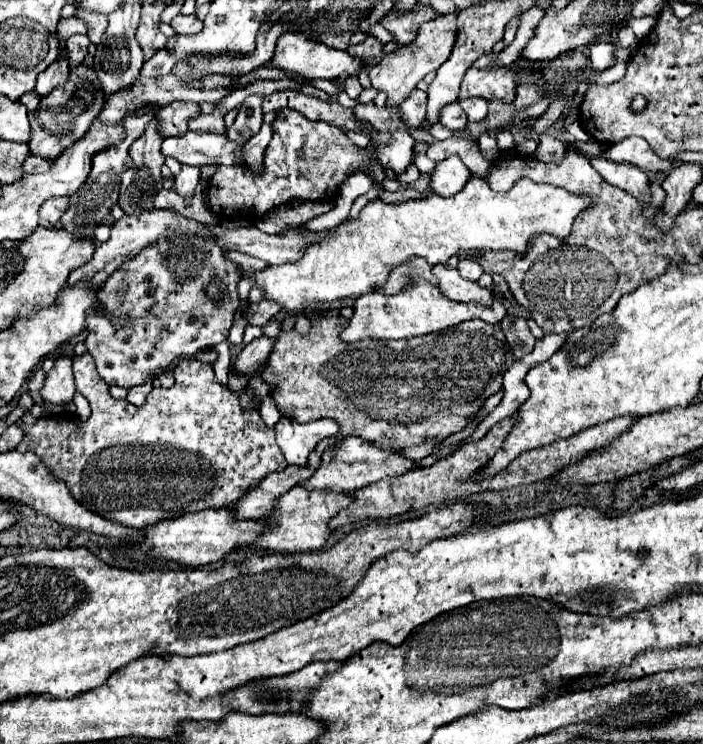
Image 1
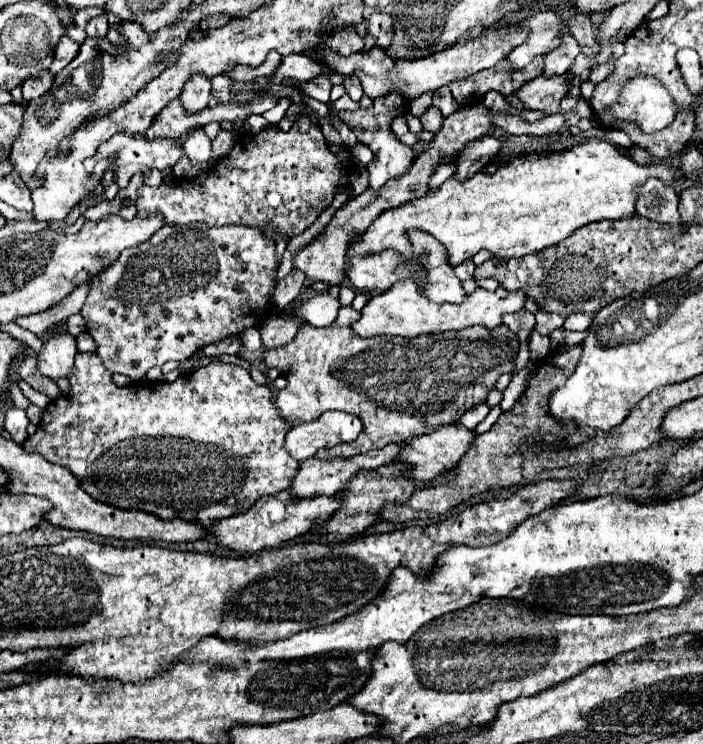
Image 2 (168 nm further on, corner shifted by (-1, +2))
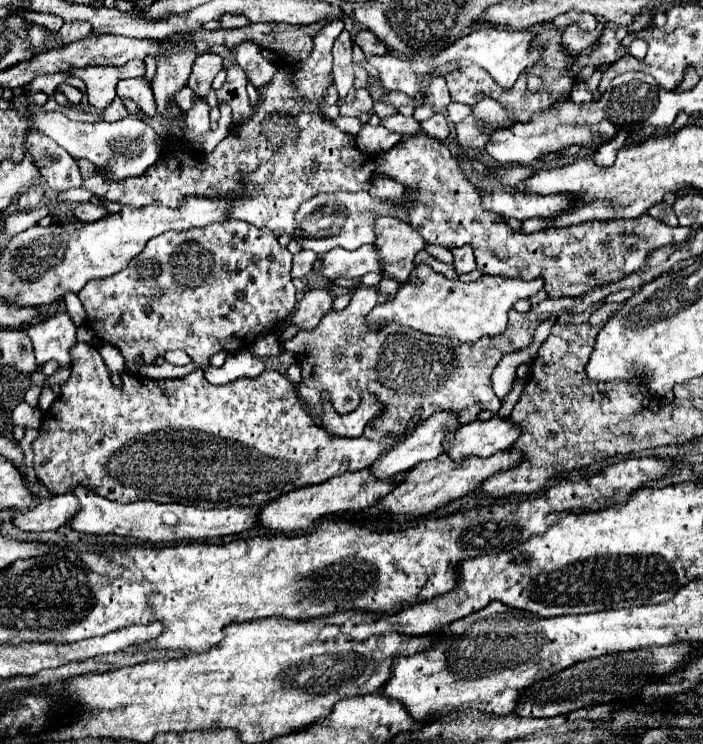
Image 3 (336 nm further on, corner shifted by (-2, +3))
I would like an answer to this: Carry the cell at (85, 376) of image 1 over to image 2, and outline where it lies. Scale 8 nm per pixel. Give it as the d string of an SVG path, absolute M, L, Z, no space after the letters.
M77 353L69 383L69 393L61 393L57 403L47 405L37 433L27 437L23 449L39 451L47 461L69 469L97 501L119 509L141 509L161 519L181 517L207 527L211 521L249 509L263 495L289 489L291 477L299 469L299 461L283 445L291 427L275 407L273 389L257 385L239 365L213 363L179 375L173 383L143 379L135 389L131 385L117 387L97 353Z

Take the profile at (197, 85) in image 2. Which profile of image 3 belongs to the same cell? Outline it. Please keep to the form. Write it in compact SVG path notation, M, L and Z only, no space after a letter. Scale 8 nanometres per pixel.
M200 54L194 62L194 68L192 68L192 74L190 74L190 80L188 80L188 88L204 98L210 88L212 88L212 80L216 78L216 74L222 70L222 58L218 54Z

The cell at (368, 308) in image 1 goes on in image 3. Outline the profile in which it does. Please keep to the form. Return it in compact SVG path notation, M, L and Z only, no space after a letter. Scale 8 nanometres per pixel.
M420 266L416 276L422 280L420 284L416 284L414 280L400 284L398 292L388 302L378 304L366 316L366 326L370 330L378 330L386 324L400 324L424 334L452 336L460 342L474 342L480 336L496 336L504 332L508 322L508 310L518 300L534 296L544 286L542 278L530 282L496 276L482 276L476 282L448 280L442 274L434 272L430 266Z

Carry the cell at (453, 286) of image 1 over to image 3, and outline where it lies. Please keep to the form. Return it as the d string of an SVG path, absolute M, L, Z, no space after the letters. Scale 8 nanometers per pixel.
M396 218L376 220L376 232L380 232L376 246L380 248L380 260L384 260L384 274L406 282L416 268L414 256L426 248L426 240L410 224Z

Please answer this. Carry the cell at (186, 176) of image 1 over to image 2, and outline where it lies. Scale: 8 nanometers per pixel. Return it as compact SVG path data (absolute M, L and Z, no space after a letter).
M197 127L189 133L189 137L183 143L183 151L193 163L207 161L211 157L211 139L205 135L203 127Z

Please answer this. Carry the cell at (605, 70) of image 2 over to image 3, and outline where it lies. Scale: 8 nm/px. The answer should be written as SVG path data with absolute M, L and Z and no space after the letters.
M574 86L572 92L570 92L570 98L576 102L576 104L582 104L582 102L590 102L592 100L592 92L586 90L584 86Z

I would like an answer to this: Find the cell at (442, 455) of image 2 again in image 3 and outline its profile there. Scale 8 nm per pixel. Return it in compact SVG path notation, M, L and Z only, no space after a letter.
M494 416L488 422L474 420L470 424L462 424L454 432L448 432L444 436L442 448L456 464L460 464L468 456L482 458L508 450L518 436L520 430L516 426Z

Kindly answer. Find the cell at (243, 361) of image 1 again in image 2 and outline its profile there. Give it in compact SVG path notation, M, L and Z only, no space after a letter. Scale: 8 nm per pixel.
M277 313L277 315L269 317L267 323L259 329L265 351L275 349L277 345L285 345L285 343L293 341L303 323L305 323L305 319L301 319L293 313L289 313L289 315Z

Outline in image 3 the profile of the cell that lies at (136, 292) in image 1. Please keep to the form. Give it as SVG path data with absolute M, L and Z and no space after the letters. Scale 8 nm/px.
M222 220L222 222L212 222L204 228L192 228L192 230L184 230L184 232L164 232L164 234L148 240L144 252L140 252L140 256L136 256L124 270L120 270L118 274L114 274L110 278L88 282L78 292L78 298L84 304L88 326L94 330L96 338L116 346L120 350L120 354L124 356L126 372L138 374L140 368L156 364L156 358L164 356L170 350L184 350L196 364L200 364L204 368L210 364L208 360L212 354L222 352L222 350L234 352L234 350L248 348L260 334L274 330L278 324L282 324L290 316L290 312L294 310L294 304L296 304L296 288L290 278L290 266L292 266L292 254L278 244L278 240L276 240L276 236L272 236L272 232L268 232L266 228L256 228L252 224L244 224L244 222L236 222L236 220Z

